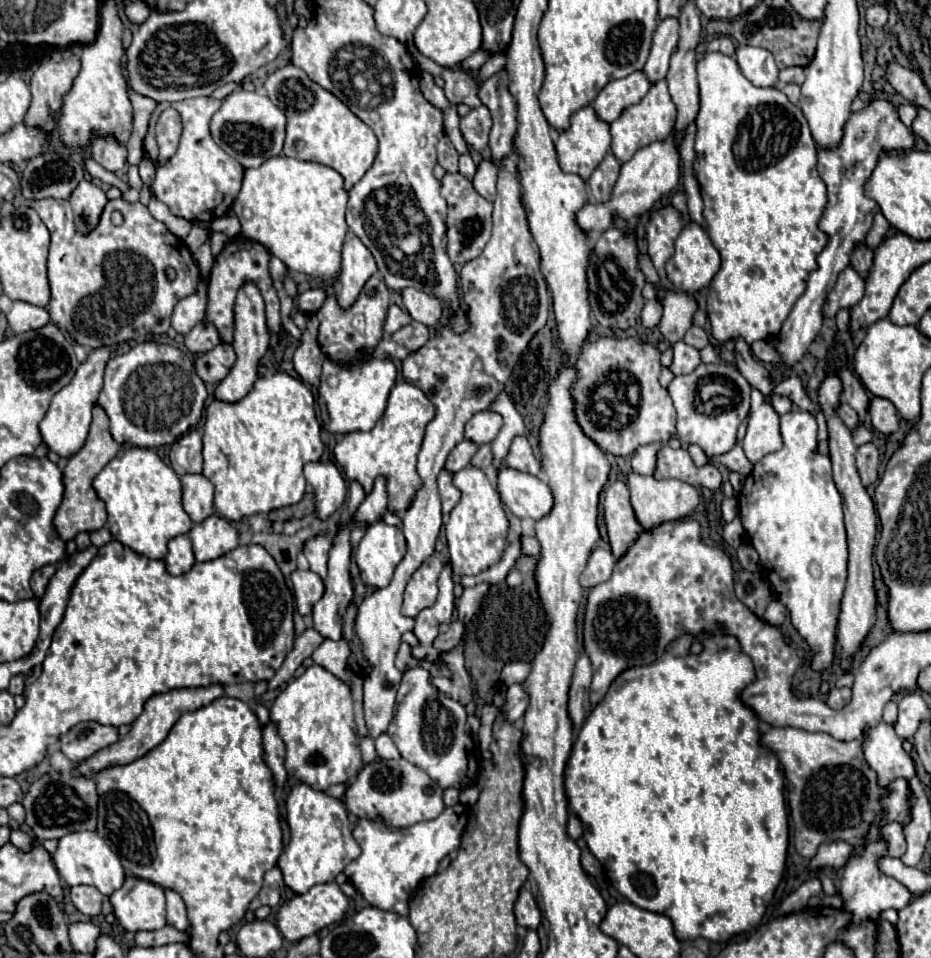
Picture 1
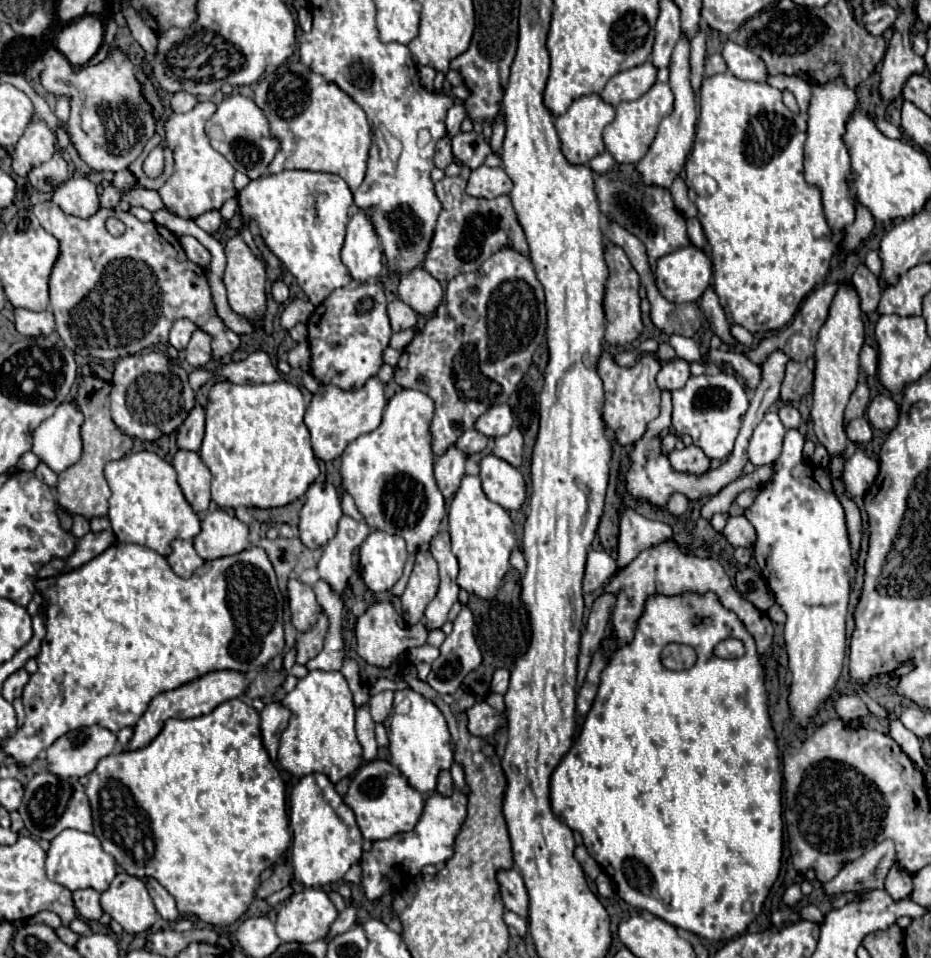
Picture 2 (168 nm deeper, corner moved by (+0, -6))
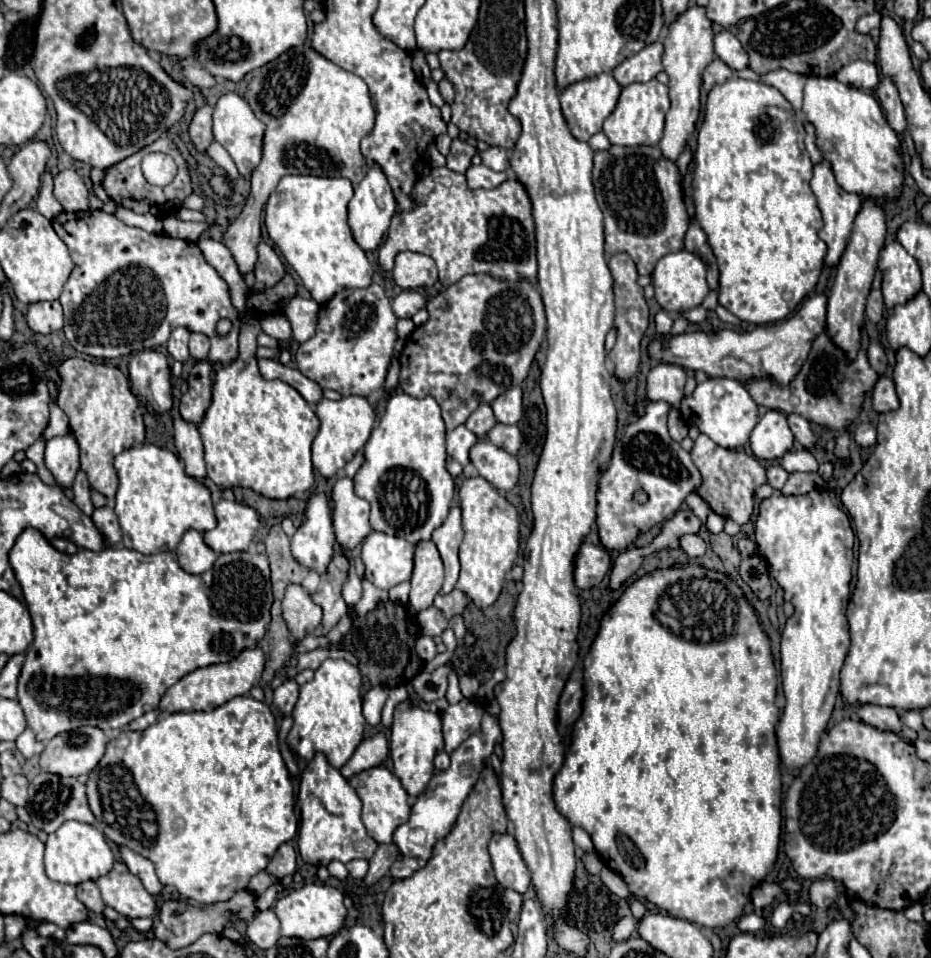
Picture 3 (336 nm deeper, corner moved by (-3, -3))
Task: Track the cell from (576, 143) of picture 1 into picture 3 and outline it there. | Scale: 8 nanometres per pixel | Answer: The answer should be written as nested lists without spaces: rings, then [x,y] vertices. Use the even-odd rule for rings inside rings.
[[[602,73],[602,75],[596,75],[596,77],[592,77],[592,79],[576,81],[576,83],[568,85],[568,87],[560,93],[562,113],[564,113],[564,117],[566,117],[566,121],[568,121],[568,127],[570,127],[570,131],[574,133],[576,139],[588,141],[594,133],[598,133],[598,131],[602,129],[604,119],[614,111],[614,107],[616,107],[616,103],[618,103],[620,91],[622,91],[622,87],[618,85],[618,81],[616,81],[610,73]]]

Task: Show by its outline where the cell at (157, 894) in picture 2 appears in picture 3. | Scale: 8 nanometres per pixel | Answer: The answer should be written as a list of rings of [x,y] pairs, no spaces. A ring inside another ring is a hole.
[[[118,847],[120,849],[120,859],[124,861],[124,865],[130,869],[130,873],[134,873],[136,877],[140,877],[140,881],[144,883],[146,891],[152,895],[160,895],[162,893],[162,883],[158,881],[158,875],[154,871],[154,865],[150,863],[150,859],[130,851],[128,847]]]

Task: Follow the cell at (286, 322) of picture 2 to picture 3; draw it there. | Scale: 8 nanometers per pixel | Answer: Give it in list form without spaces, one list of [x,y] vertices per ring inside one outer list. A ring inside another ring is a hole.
[[[270,315],[270,317],[264,317],[260,321],[262,325],[262,331],[278,341],[288,341],[292,337],[292,329],[290,329],[290,321],[284,317],[284,315]]]

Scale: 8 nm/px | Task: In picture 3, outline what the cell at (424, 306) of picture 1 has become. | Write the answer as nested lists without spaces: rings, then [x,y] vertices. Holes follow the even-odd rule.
[[[400,251],[394,261],[392,277],[402,289],[430,287],[438,281],[434,259],[414,251]]]

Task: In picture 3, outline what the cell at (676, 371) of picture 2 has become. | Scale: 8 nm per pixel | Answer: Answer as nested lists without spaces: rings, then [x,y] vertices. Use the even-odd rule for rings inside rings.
[[[654,365],[646,377],[646,399],[678,405],[684,395],[686,373],[678,365]]]

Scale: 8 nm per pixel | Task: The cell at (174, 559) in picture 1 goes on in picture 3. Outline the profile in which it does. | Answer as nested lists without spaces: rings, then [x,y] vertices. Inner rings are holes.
[[[186,531],[176,549],[176,555],[178,555],[180,567],[194,575],[208,571],[218,557],[218,553],[204,543],[200,531]]]

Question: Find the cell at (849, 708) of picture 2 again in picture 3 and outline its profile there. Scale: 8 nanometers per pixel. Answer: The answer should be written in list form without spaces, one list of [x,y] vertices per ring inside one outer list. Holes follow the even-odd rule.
[[[862,705],[856,709],[858,717],[872,725],[872,727],[878,727],[880,731],[894,731],[894,733],[900,733],[902,731],[902,721],[900,721],[900,715],[896,709],[892,707],[878,707],[878,705]]]

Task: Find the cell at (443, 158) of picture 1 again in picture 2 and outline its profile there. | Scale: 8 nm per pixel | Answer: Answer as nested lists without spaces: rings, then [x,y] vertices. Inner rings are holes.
[[[443,136],[437,142],[437,152],[435,152],[435,166],[439,170],[445,170],[453,162],[453,152],[451,152],[451,138]]]

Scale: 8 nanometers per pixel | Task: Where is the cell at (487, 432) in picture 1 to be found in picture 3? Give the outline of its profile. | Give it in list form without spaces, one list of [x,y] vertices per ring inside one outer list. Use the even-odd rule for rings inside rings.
[[[512,387],[510,391],[498,395],[498,399],[492,401],[492,409],[500,423],[518,423],[522,419],[522,387]]]

